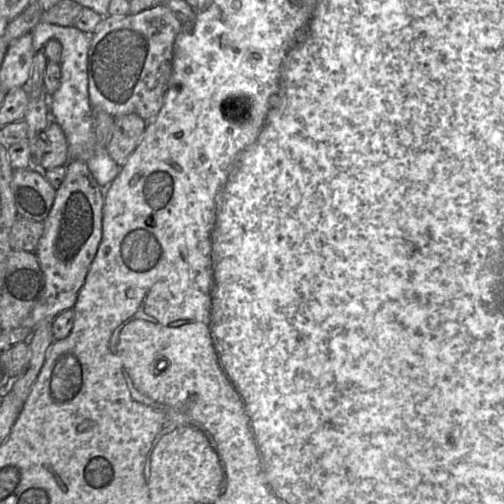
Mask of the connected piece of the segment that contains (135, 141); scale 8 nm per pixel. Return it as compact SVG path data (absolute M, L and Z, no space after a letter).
M137 114L115 118L107 151L119 166L122 167L135 150L145 132L146 126L147 122Z

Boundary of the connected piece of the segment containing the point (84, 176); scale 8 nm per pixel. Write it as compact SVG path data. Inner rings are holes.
M70 159L66 176L56 190L52 208L43 221L44 231L35 254L44 277L44 288L24 327L34 330L43 320L54 320L64 310L72 309L83 286L90 265L102 239L102 219L105 199L103 189L82 160Z

